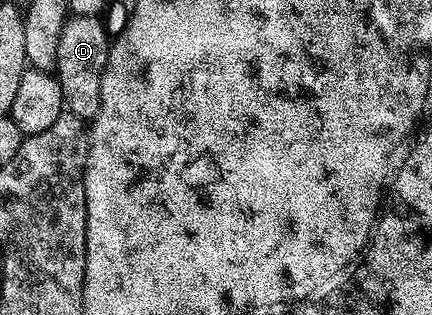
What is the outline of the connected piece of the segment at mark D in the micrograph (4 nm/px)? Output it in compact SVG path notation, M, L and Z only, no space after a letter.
M74 16L65 21L63 34L59 38L59 54L55 75L63 90L67 111L86 122L99 114L103 94L103 74L109 57L111 36L105 33L102 21L95 16Z

